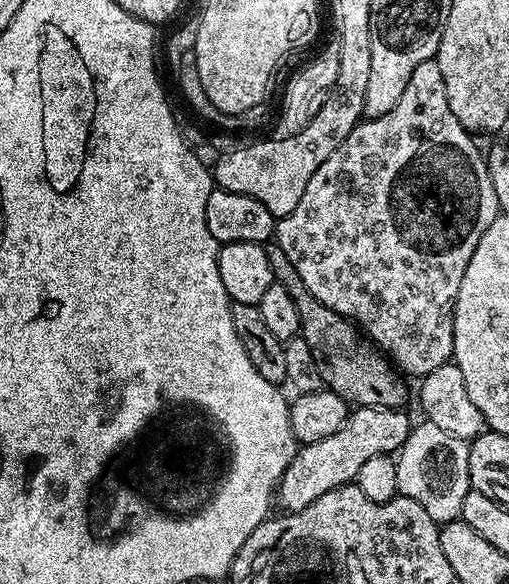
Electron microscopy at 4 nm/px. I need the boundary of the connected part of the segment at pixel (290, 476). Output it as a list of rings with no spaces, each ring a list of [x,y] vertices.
[[[363,405],[350,412],[343,427],[339,427],[335,435],[327,435],[327,439],[319,439],[319,443],[301,445],[277,485],[276,504],[281,504],[280,508],[290,513],[299,511],[307,507],[307,503],[315,503],[319,495],[327,495],[327,491],[335,491],[341,485],[356,482],[359,467],[363,467],[367,459],[375,459],[375,455],[396,454],[411,428],[411,420],[409,421],[405,412],[404,408],[388,409]]]

